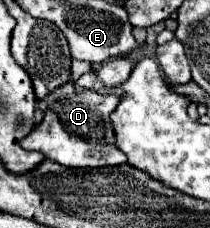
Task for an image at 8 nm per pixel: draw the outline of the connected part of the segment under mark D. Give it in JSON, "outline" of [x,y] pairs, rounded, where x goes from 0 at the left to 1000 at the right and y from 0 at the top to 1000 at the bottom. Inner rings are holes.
{"outline":[[[324,360],[305,377],[305,412],[267,421],[257,404],[257,421],[181,439],[181,474],[210,482],[210,518],[124,605],[105,605],[95,632],[105,649],[200,667],[229,702],[286,711],[324,737],[476,737],[590,719],[600,675],[552,649],[552,596],[524,535],[524,500],[552,465],[562,421],[448,412],[448,395],[390,395],[371,368]]]}

